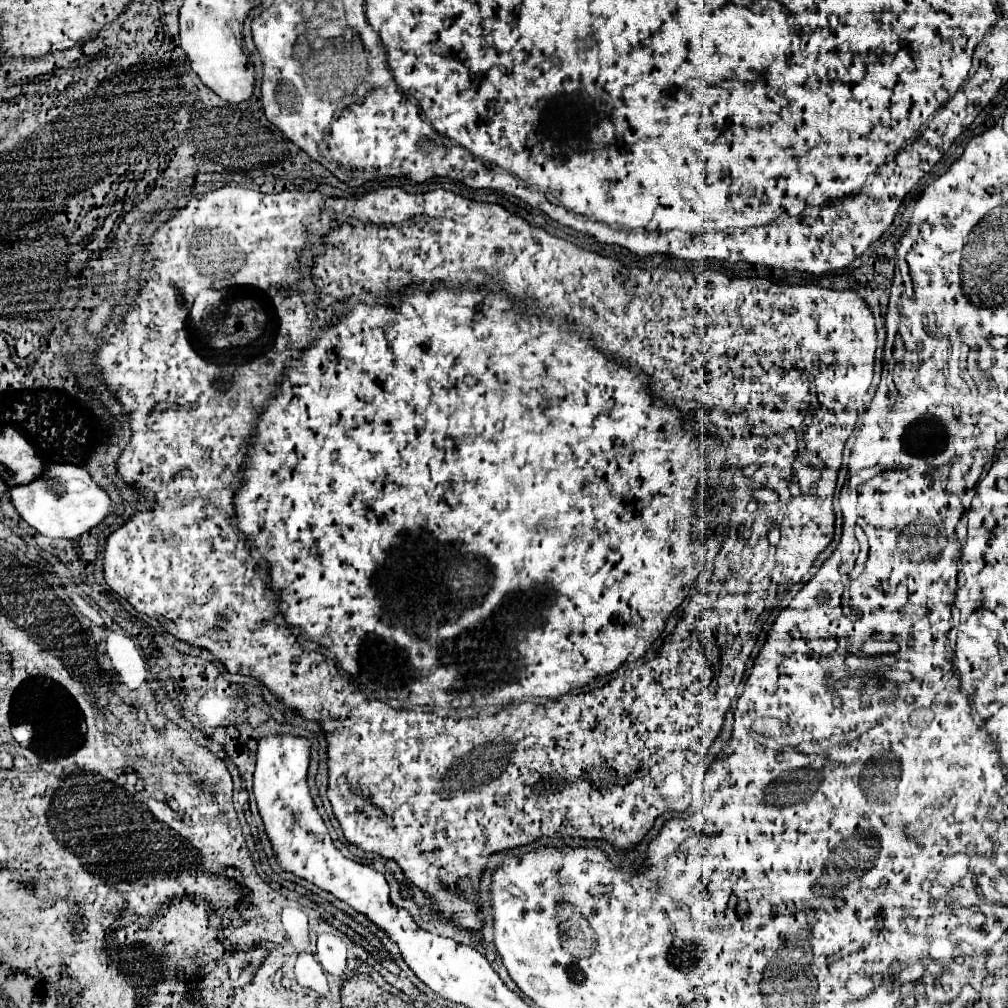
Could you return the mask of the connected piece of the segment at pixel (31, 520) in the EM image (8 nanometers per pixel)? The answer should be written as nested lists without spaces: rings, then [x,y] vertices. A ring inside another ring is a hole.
[[[70,463],[50,465],[44,477],[28,485],[12,487],[12,503],[28,525],[32,525],[38,533],[54,539],[74,539],[82,533],[88,533],[114,511],[114,501],[110,499],[108,491],[104,491],[82,465]]]

